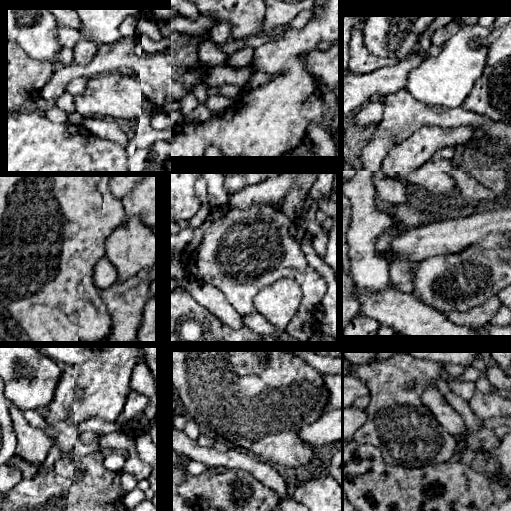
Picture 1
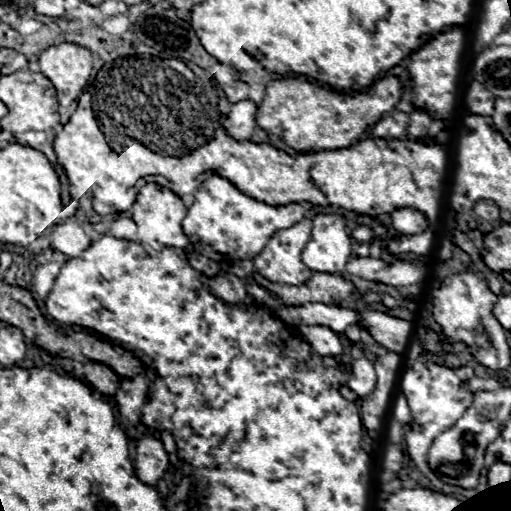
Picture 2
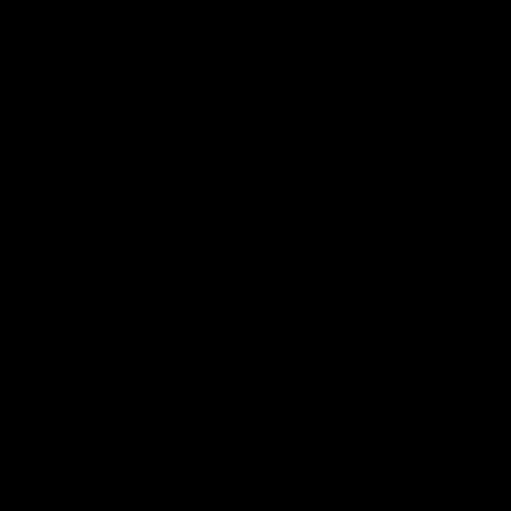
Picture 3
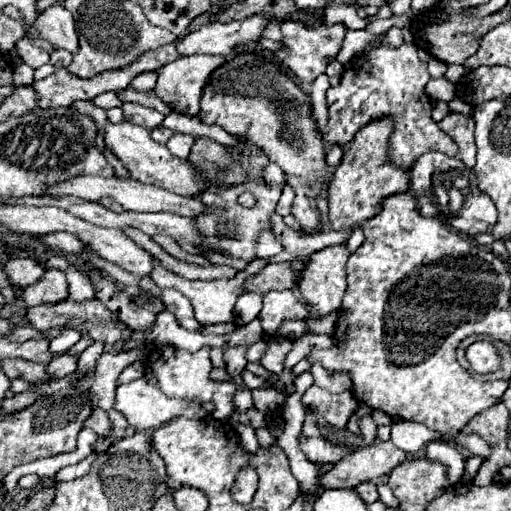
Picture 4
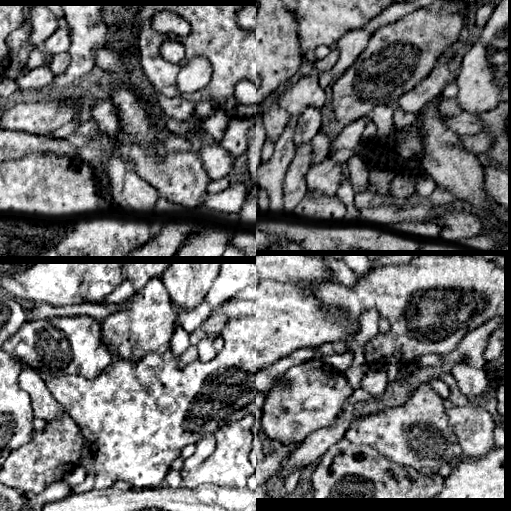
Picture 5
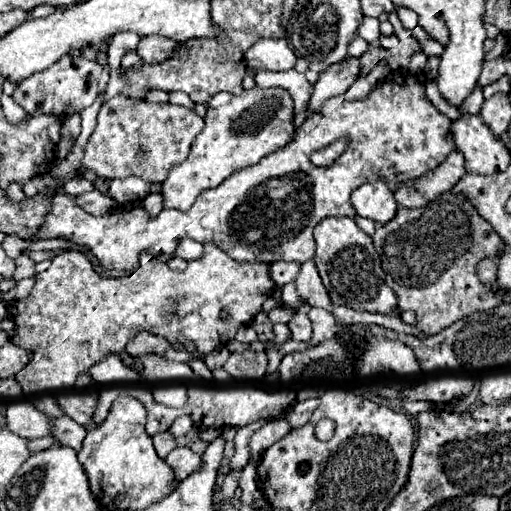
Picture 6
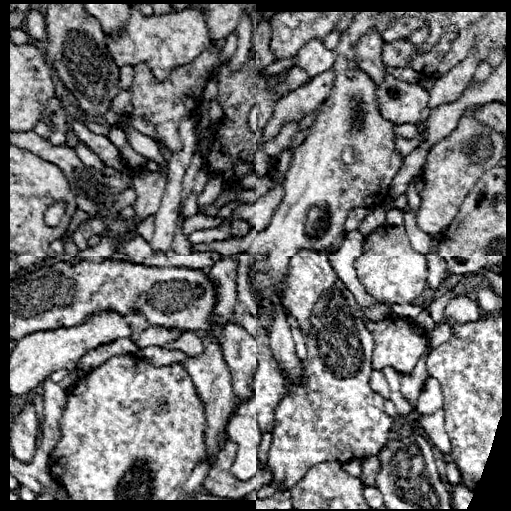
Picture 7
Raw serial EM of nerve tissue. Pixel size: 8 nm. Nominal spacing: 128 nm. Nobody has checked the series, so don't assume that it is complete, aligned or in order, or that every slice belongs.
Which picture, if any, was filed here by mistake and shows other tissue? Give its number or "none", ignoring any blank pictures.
2

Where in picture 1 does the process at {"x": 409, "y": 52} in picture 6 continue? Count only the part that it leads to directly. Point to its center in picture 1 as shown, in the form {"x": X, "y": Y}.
{"x": 2, "y": 479}

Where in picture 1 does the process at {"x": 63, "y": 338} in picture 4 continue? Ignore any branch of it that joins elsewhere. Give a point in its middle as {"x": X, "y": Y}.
{"x": 443, "y": 81}

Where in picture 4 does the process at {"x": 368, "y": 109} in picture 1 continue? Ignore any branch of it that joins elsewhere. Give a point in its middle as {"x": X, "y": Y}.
{"x": 59, "y": 367}

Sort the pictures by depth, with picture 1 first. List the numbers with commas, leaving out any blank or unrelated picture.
1, 4, 5, 7, 6

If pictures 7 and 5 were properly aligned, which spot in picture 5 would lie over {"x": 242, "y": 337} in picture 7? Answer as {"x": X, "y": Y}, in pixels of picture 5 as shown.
{"x": 170, "y": 285}

